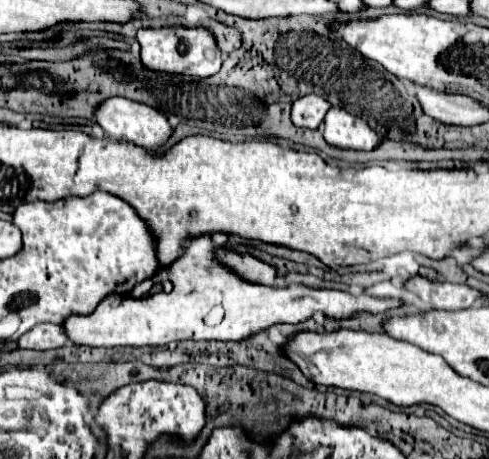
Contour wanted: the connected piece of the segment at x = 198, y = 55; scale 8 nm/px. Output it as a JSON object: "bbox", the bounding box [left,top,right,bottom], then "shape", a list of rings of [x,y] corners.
{"bbox":[137,27,221,77],"shape":[[[165,27],[165,29],[141,29],[137,33],[141,45],[141,63],[149,71],[161,73],[179,73],[191,77],[211,77],[221,69],[221,51],[213,35],[207,29],[183,29],[183,27]]]}

